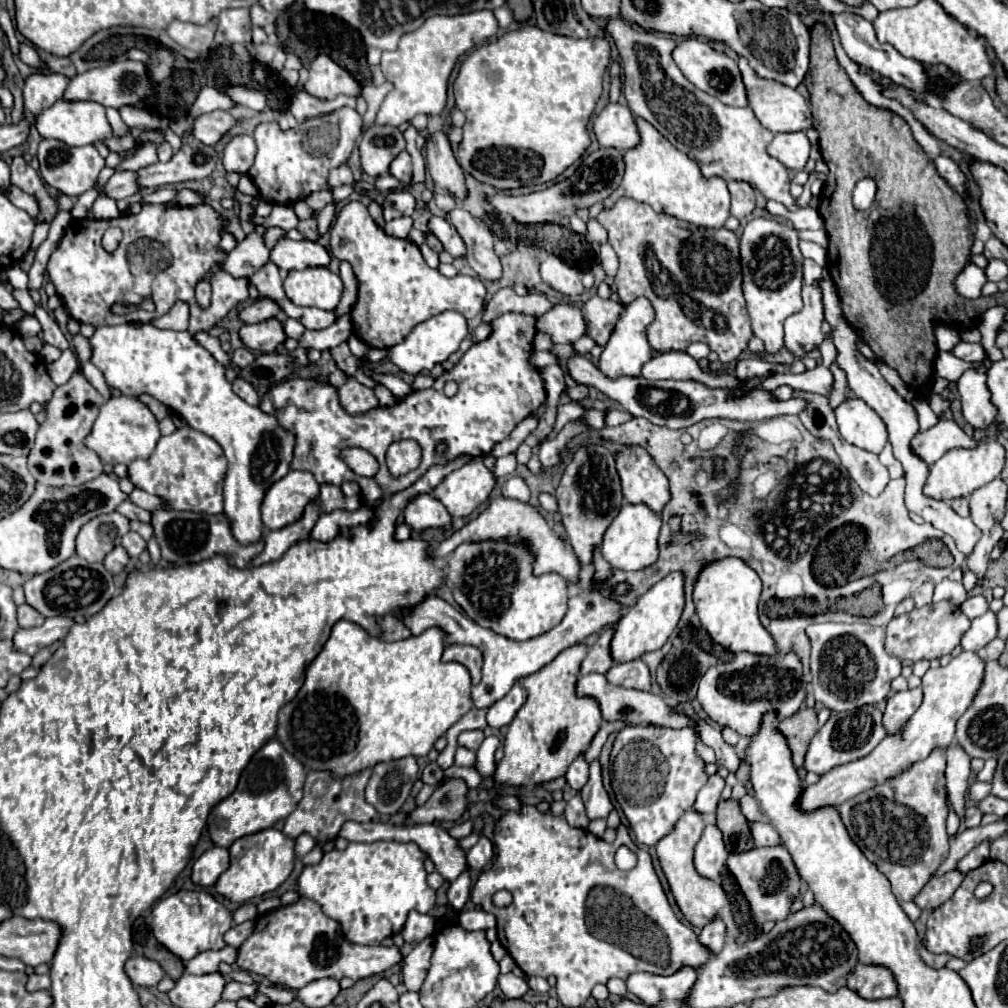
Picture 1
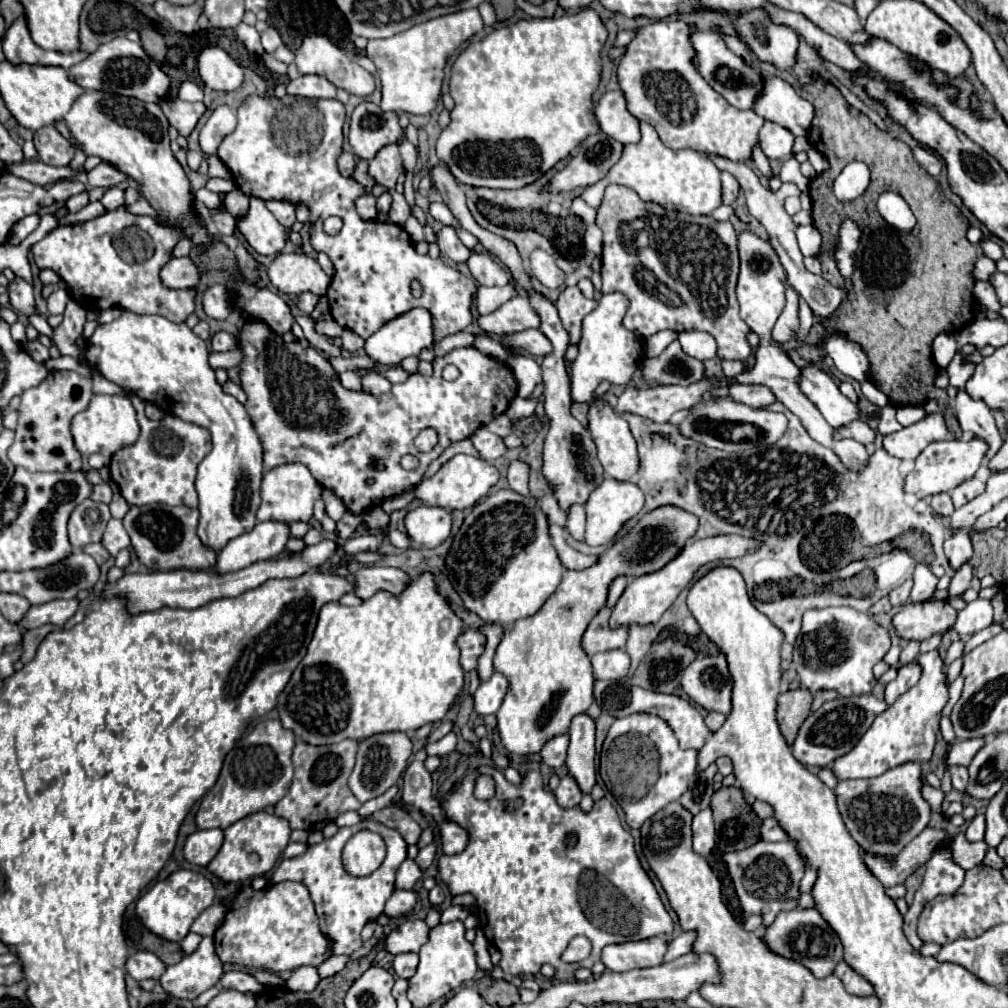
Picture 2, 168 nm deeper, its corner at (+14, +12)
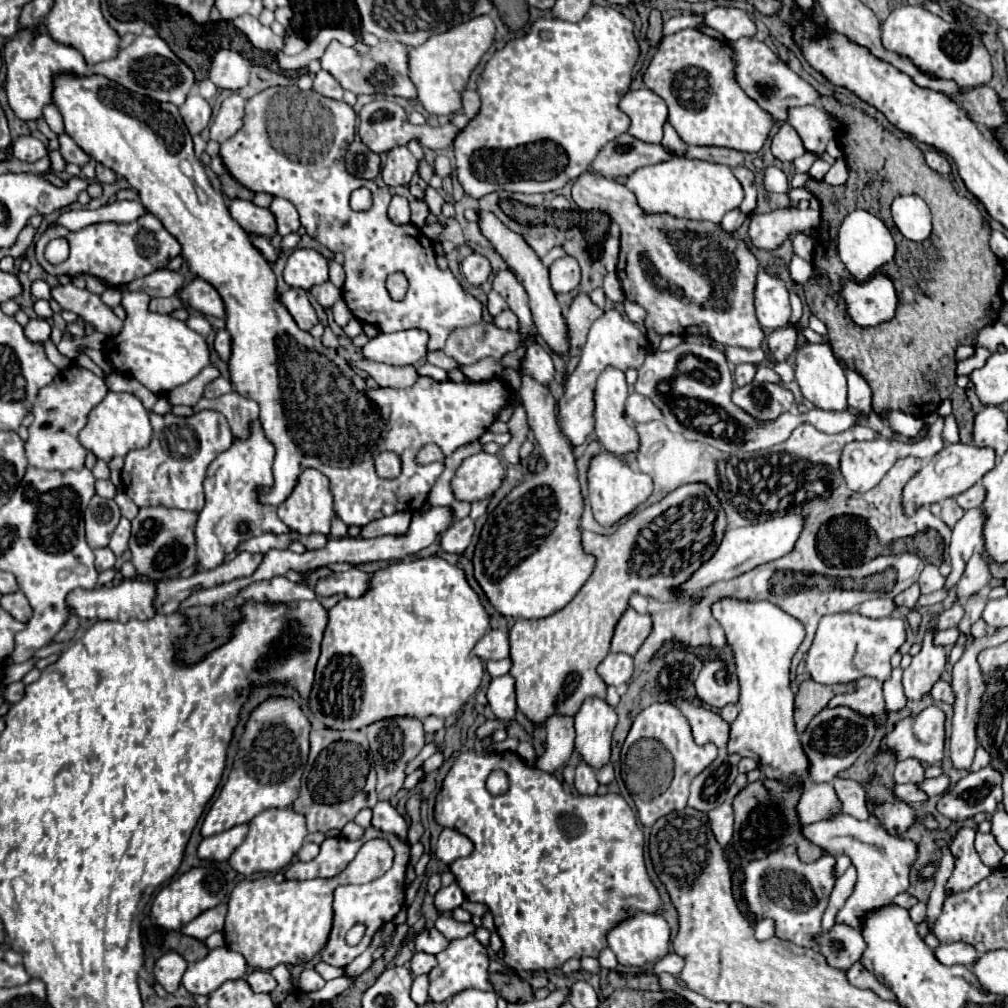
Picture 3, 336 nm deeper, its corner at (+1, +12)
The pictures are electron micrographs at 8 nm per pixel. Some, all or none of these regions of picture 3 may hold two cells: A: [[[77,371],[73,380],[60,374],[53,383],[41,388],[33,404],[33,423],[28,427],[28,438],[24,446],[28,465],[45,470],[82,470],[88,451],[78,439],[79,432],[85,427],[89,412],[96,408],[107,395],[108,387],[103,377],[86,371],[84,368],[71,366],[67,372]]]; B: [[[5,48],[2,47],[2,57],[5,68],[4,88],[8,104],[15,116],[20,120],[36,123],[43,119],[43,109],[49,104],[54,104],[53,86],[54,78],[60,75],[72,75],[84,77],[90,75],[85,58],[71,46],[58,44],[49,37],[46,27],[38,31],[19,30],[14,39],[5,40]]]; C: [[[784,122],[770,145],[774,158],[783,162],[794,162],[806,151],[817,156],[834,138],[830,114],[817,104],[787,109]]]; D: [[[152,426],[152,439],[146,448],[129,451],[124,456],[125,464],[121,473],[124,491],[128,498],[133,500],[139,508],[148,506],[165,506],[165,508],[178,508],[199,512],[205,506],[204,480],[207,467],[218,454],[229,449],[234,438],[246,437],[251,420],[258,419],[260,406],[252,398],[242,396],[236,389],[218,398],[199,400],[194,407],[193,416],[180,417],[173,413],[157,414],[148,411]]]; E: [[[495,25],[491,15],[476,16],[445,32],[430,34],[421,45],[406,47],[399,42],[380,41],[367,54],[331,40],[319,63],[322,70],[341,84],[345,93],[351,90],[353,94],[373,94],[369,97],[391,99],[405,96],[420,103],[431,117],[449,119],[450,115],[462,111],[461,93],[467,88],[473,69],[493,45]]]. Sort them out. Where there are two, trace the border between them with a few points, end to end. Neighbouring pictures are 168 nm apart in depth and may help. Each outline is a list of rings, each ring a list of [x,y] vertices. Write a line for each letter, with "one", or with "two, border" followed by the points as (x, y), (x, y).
A: one
B: one
C: two, border (785, 121), (796, 132), (806, 150)
D: two, border (194, 411), (204, 408), (218, 411), (228, 423), (234, 437)
E: two, border (408, 47), (408, 77), (415, 89), (415, 100)

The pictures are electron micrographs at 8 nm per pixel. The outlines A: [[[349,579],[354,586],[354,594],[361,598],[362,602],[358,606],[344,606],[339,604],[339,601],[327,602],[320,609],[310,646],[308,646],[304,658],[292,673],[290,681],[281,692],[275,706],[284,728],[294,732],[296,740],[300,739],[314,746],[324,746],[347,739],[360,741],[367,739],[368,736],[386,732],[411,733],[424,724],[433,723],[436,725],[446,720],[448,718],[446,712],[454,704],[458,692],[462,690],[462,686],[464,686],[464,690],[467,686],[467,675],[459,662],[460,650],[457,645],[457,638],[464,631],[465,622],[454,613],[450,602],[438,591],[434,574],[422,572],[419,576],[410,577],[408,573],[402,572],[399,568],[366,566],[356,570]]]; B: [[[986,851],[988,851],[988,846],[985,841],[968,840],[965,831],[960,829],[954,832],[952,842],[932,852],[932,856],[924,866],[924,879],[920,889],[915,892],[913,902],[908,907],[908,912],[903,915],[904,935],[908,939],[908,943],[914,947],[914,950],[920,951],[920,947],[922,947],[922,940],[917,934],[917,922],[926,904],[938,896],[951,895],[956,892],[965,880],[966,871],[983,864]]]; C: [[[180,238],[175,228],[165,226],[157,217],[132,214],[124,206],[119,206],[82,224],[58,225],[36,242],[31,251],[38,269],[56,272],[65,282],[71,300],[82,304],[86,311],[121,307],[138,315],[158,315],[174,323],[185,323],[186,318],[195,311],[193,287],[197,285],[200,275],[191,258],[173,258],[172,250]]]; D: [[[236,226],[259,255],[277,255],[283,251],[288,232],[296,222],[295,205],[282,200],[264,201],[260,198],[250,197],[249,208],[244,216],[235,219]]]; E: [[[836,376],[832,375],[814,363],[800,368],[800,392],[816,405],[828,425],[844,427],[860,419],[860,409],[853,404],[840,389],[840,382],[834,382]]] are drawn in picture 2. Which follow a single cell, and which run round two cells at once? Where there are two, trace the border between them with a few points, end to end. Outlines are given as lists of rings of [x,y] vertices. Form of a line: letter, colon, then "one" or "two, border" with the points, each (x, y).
A: two, border (411, 577), (403, 589), (397, 593), (389, 590), (378, 590), (362, 601)
B: two, border (950, 843), (952, 857), (966, 870)
C: two, border (173, 258), (159, 270), (159, 280), (170, 288), (192, 288)
D: two, border (266, 201), (265, 207), (288, 231)
E: one

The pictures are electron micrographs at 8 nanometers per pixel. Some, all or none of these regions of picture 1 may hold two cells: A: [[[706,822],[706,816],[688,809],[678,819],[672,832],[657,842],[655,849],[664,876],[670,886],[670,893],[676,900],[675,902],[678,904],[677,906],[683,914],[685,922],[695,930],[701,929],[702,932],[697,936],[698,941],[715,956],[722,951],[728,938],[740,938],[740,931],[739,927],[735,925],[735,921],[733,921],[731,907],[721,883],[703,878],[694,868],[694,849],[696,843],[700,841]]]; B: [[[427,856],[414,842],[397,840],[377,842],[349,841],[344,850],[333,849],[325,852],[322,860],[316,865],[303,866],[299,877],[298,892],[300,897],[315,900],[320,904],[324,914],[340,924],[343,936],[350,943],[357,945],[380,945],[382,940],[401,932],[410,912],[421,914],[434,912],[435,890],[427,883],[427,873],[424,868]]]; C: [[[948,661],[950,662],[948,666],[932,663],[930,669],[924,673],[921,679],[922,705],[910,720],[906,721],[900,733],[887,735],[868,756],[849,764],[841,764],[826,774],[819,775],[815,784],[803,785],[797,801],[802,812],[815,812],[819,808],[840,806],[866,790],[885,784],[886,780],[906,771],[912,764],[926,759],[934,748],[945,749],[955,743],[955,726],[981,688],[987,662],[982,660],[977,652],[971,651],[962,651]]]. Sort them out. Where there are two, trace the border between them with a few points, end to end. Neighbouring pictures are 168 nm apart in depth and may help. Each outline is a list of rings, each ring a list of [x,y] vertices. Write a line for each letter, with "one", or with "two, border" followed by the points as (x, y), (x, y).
A: two, border (701, 929), (717, 914), (725, 925), (728, 937)
B: one
C: one

